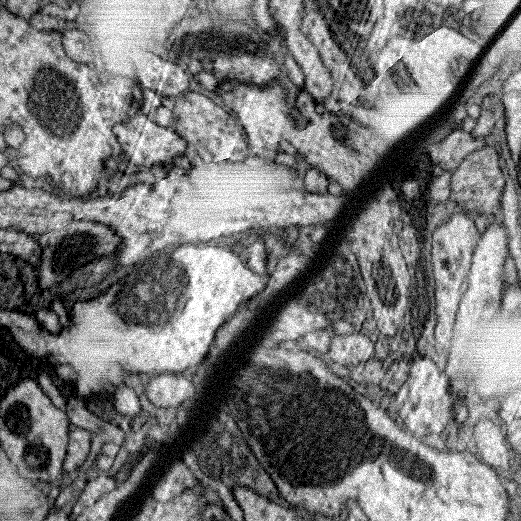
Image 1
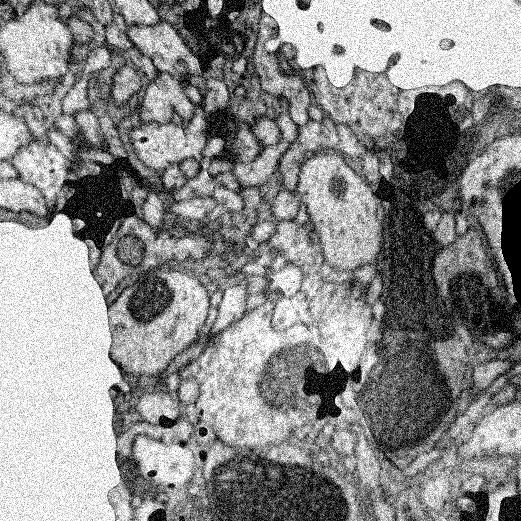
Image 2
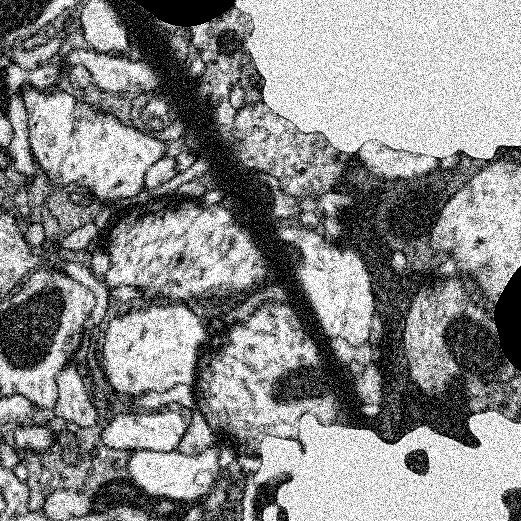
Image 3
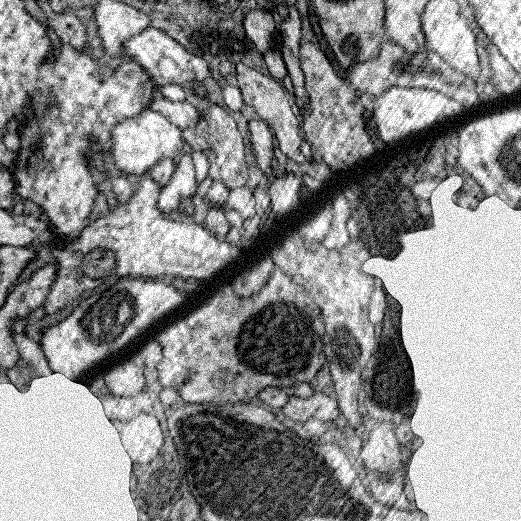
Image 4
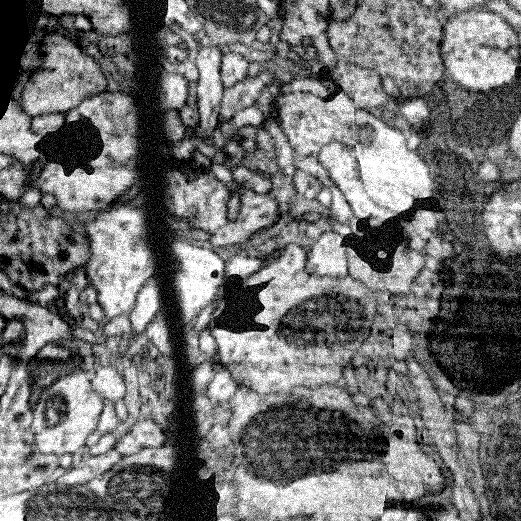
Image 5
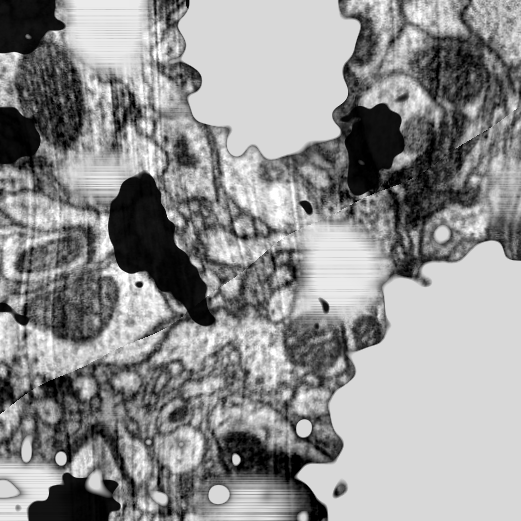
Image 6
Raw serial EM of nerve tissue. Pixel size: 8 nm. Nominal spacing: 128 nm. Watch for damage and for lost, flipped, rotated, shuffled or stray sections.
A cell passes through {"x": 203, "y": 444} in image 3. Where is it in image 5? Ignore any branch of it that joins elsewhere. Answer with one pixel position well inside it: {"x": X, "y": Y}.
{"x": 201, "y": 379}

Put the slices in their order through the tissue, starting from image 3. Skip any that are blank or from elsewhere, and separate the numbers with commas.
3, 5, 2, 4, 1, 6

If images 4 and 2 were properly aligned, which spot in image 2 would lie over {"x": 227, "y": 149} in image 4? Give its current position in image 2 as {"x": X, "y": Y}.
{"x": 235, "y": 134}

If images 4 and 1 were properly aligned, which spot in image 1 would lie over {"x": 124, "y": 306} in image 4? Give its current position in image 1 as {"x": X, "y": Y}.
{"x": 184, "y": 277}

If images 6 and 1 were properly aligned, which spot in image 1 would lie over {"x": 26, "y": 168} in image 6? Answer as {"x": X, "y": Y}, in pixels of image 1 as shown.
{"x": 25, "y": 168}

